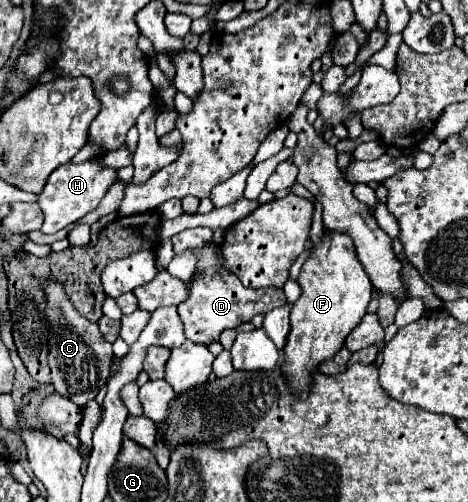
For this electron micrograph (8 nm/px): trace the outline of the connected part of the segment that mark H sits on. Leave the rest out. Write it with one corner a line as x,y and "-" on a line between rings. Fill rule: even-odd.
87,160
83,164
63,164
59,166
47,180
43,192
39,194
39,206
45,214
45,224
41,228
41,232
45,234
54,234
61,229
77,222
81,216
85,216
87,212
95,210
97,204
101,202
101,198
107,194
109,186
117,180
115,170
103,168
101,160

